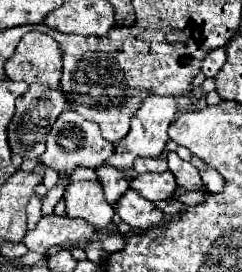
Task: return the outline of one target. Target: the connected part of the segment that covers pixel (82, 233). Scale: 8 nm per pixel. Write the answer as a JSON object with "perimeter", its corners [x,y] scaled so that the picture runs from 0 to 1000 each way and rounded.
{"perimeter":[[[194,790],[169,798],[161,827],[145,849],[120,849],[103,864],[103,901],[120,923],[190,934],[219,901],[351,901],[368,871],[384,871],[384,835],[360,813],[326,805],[285,805],[285,798],[236,798],[236,790]]]}

